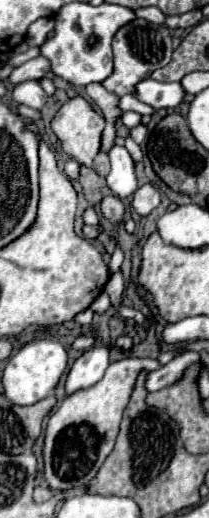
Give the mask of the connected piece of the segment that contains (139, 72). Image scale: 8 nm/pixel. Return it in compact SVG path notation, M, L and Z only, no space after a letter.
M135 18L129 24L125 24L123 28L117 30L115 38L113 38L113 54L115 54L115 70L111 74L111 78L107 78L103 82L103 86L117 94L117 96L125 96L125 94L135 94L135 84L139 80L145 80L151 76L151 72L155 72L157 68L163 68L171 62L171 34L167 26L159 26L153 22L147 22L143 18Z

